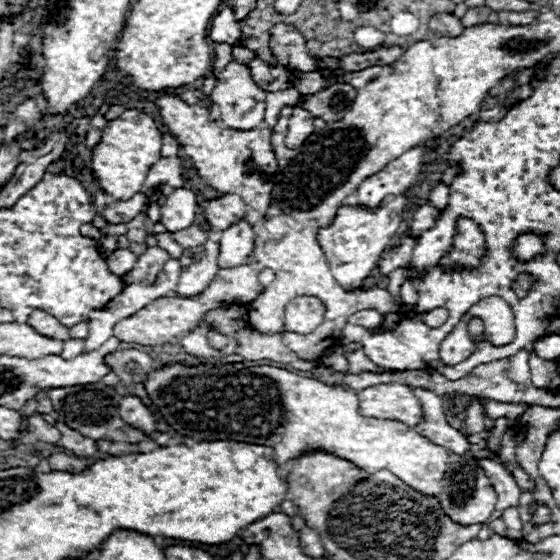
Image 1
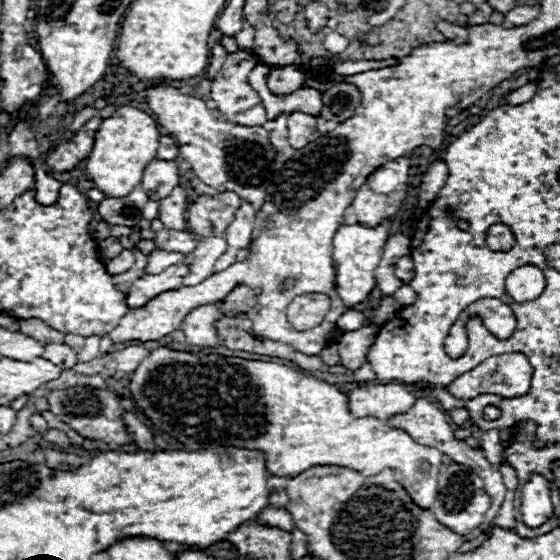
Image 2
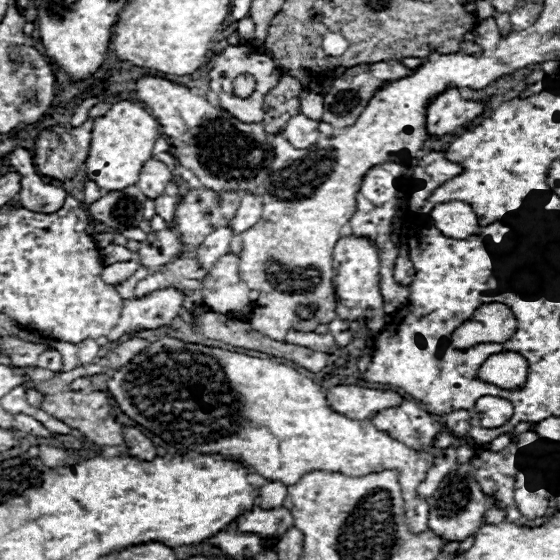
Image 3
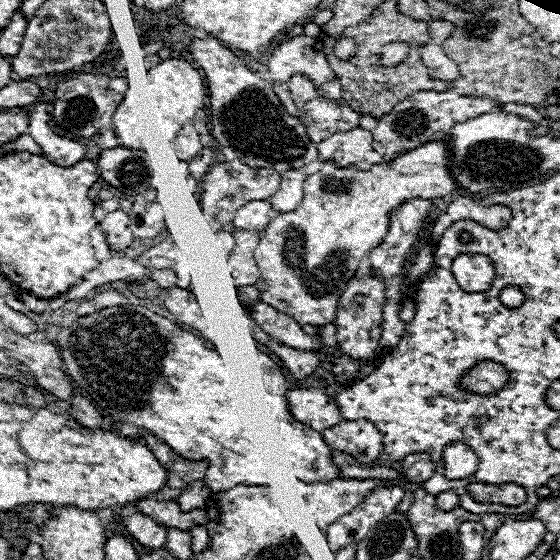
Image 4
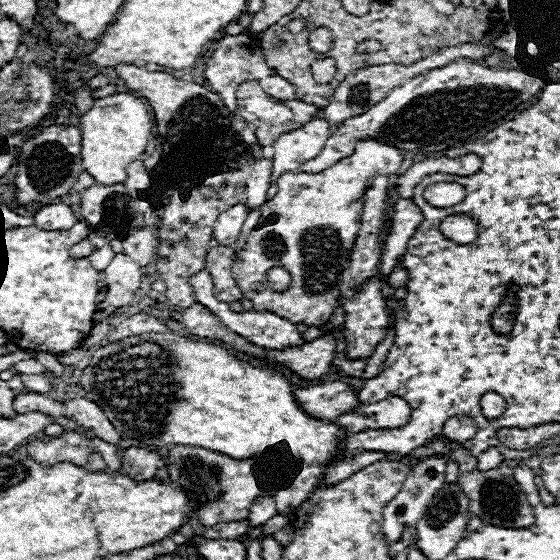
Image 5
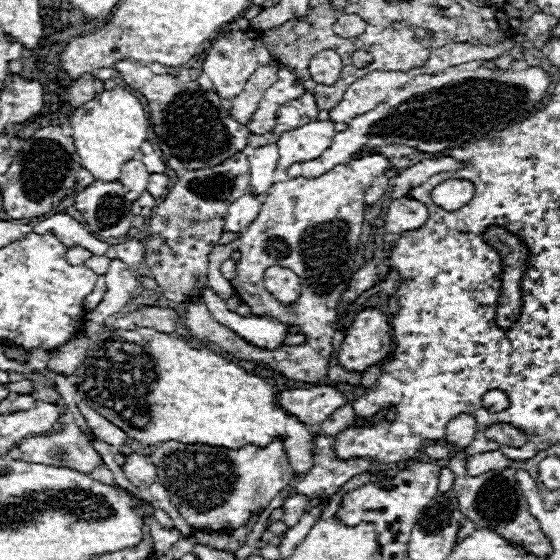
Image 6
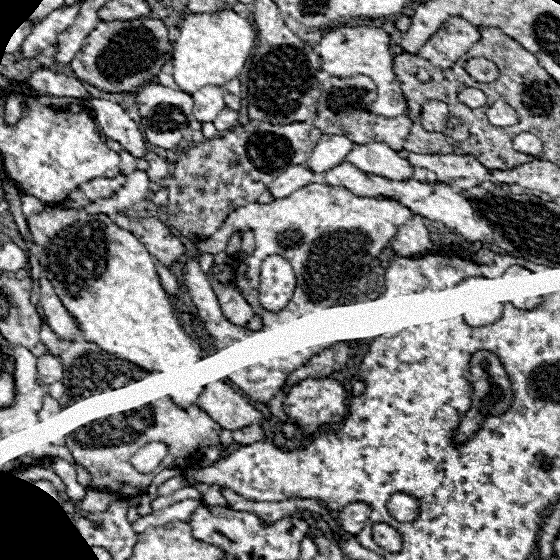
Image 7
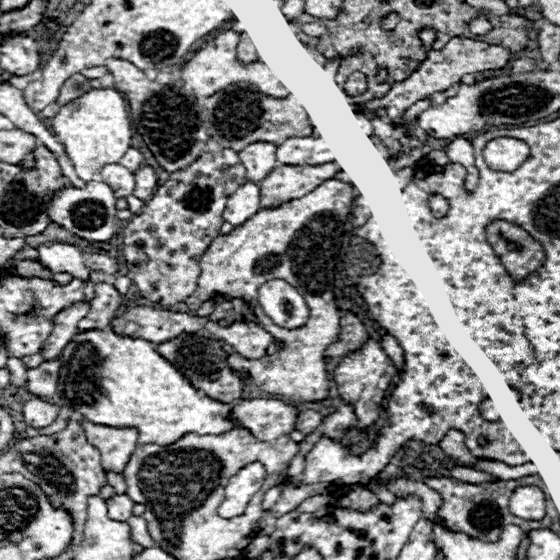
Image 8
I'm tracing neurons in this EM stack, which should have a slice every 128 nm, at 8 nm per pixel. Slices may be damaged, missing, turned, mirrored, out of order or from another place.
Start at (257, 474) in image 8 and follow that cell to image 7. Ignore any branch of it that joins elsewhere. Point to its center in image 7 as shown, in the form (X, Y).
(145, 461)

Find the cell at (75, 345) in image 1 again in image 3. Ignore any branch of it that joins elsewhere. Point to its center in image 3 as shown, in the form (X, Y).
(52, 360)

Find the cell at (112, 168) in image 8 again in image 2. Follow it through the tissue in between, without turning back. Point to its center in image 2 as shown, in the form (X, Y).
(161, 177)

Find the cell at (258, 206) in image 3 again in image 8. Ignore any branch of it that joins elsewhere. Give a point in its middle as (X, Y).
(259, 160)

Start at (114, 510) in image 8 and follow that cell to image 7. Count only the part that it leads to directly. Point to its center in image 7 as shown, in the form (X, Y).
(49, 367)

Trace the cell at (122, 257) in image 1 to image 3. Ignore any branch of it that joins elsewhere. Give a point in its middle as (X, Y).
(120, 271)

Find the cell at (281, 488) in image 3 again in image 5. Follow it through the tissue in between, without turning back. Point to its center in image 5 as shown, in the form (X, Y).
(264, 509)

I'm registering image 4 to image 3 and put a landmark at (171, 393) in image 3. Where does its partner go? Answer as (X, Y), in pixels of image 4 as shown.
(129, 365)

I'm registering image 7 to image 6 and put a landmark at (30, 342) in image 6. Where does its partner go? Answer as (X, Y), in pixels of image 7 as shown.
(32, 189)

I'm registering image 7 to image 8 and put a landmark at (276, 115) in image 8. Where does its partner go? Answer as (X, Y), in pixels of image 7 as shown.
(378, 120)

